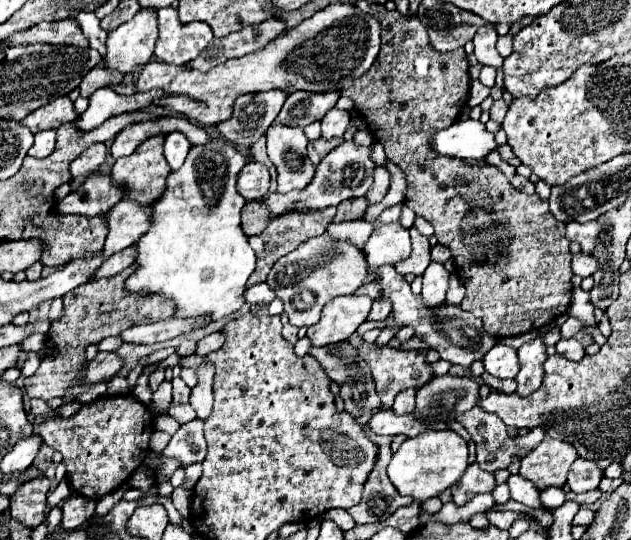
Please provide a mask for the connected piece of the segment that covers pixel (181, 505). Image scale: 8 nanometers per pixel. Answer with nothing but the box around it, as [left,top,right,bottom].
[172,486,192,516]

